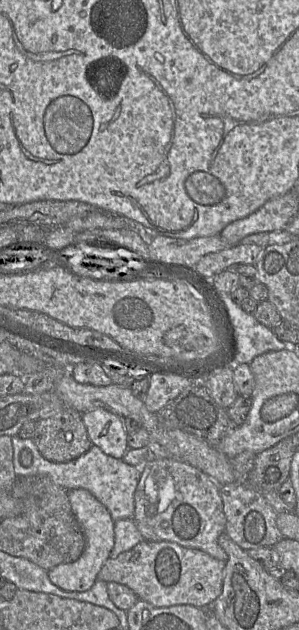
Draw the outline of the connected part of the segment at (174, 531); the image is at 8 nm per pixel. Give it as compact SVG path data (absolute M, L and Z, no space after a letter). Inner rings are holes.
M172 457L145 461L140 468L141 477L134 492L133 519L143 540L177 543L186 548L201 550L219 561L226 562L228 556L218 544L218 537L225 532L226 525L220 485L201 470Z

